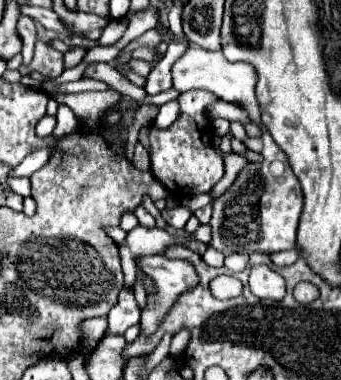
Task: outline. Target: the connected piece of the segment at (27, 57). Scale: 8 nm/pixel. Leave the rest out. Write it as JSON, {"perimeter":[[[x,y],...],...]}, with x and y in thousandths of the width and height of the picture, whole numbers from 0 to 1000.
{"perimeter":[[[62,42],[56,58],[50,58],[50,79],[67,100],[65,168],[67,174],[85,174],[85,163],[91,163],[100,145],[103,105],[109,105],[103,100],[103,58],[85,42]]]}

